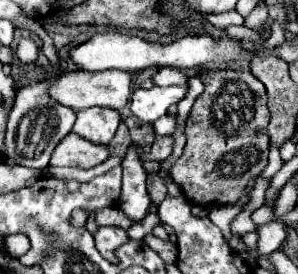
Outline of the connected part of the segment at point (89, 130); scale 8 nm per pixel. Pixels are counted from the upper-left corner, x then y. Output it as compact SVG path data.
M101 106L83 108L77 112L73 132L95 144L109 144L119 122L121 116L113 108L101 108Z

